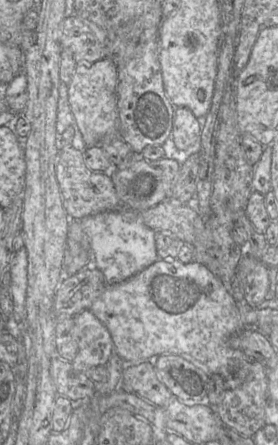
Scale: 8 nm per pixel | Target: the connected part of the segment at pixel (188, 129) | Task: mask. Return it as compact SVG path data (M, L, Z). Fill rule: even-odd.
M177 107L174 111L171 139L180 151L199 143L202 126L191 110Z

